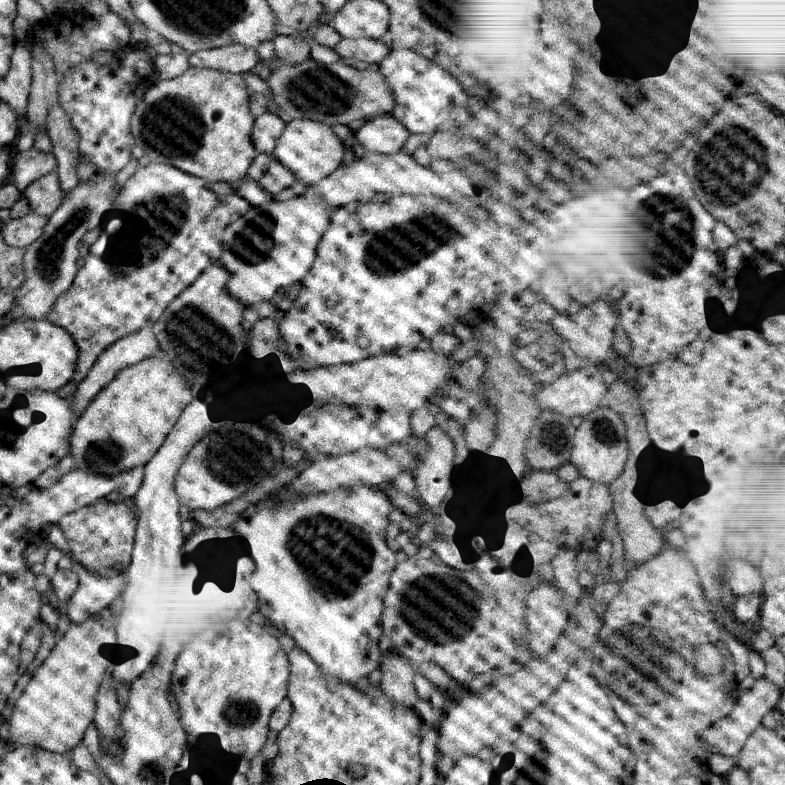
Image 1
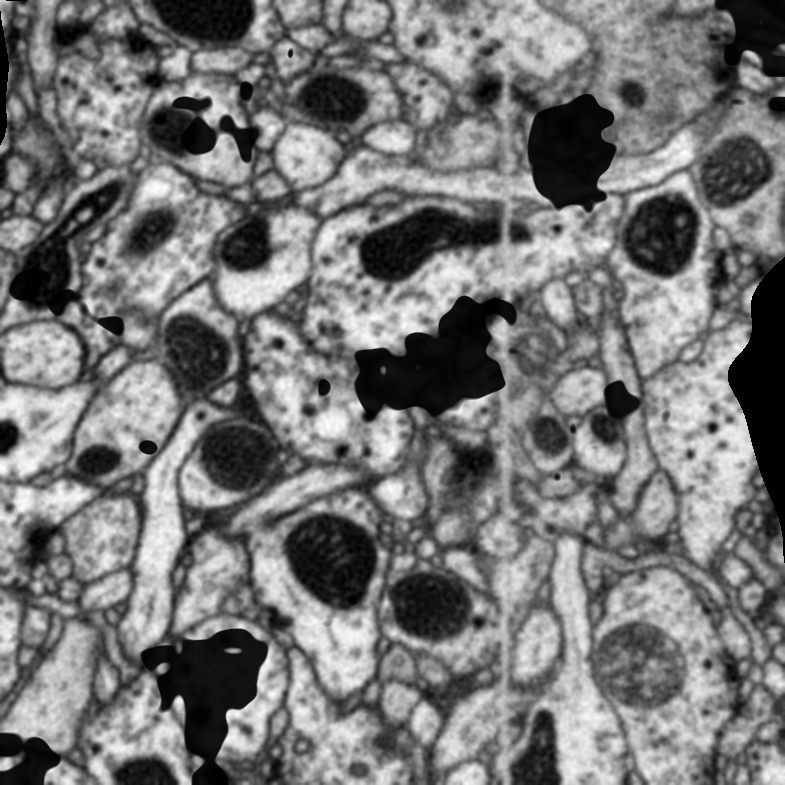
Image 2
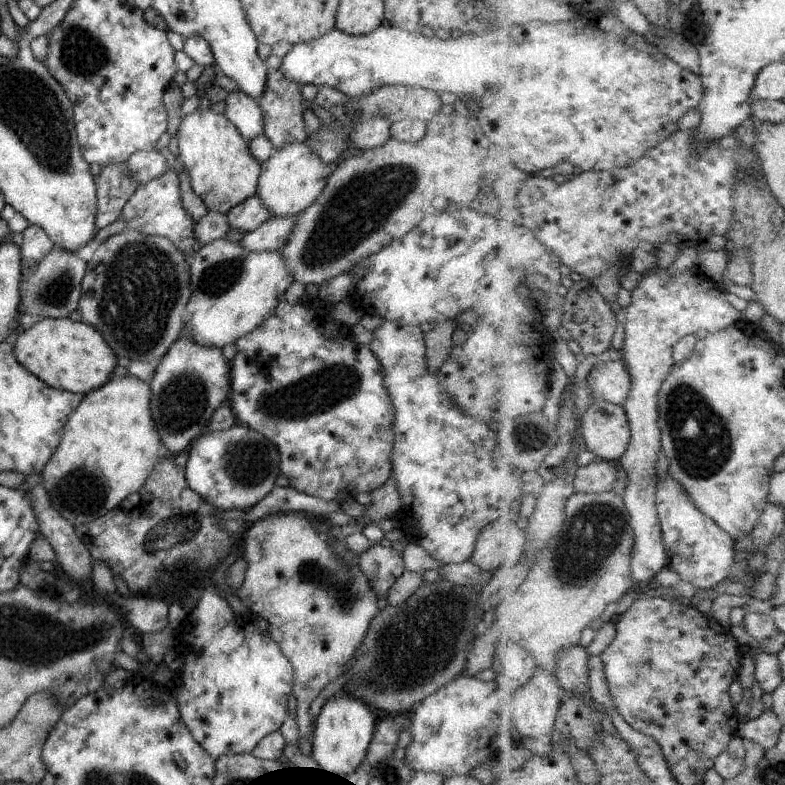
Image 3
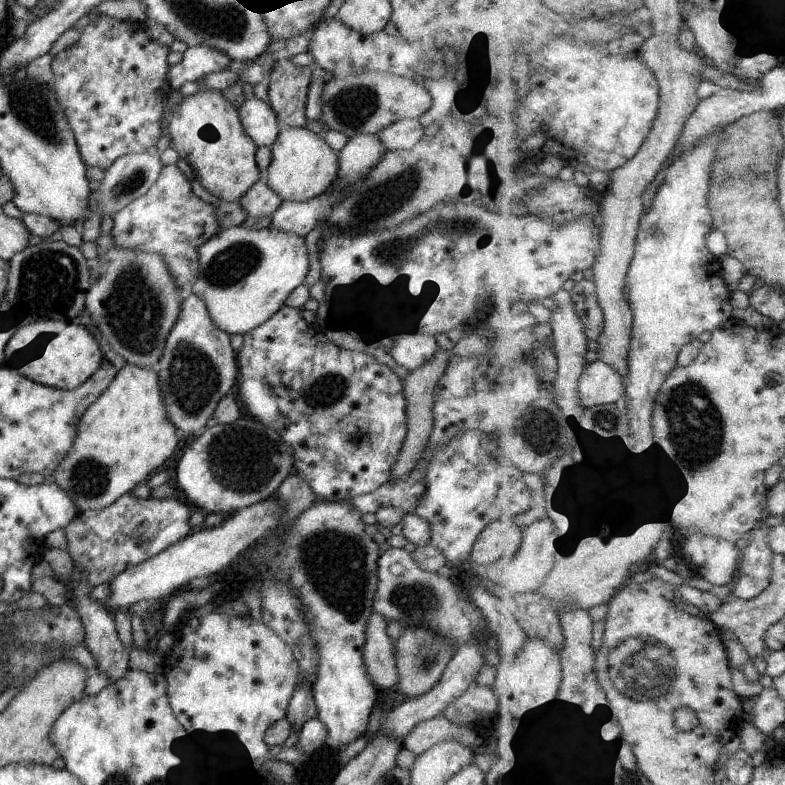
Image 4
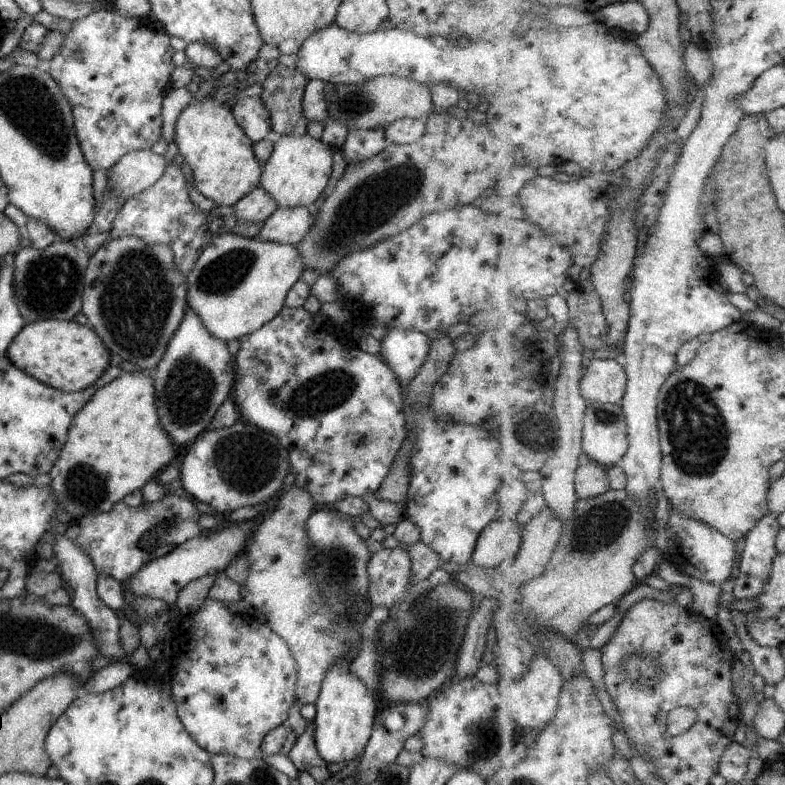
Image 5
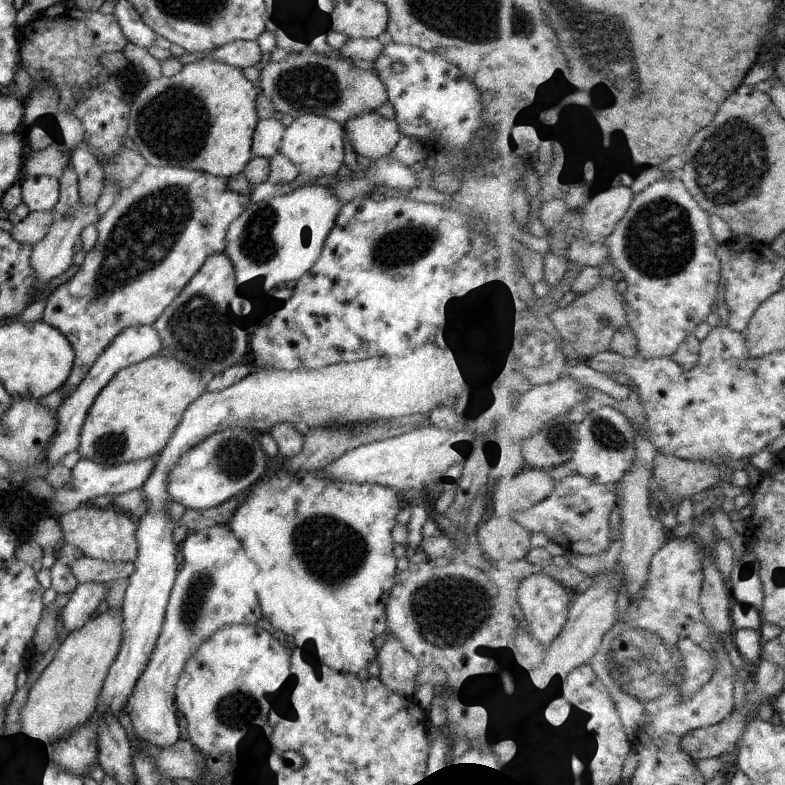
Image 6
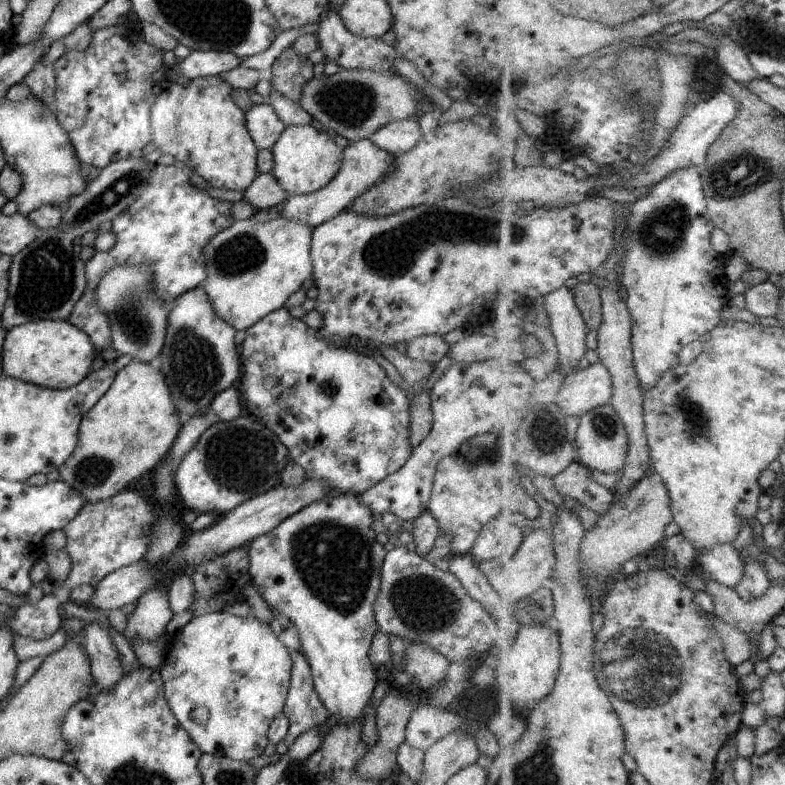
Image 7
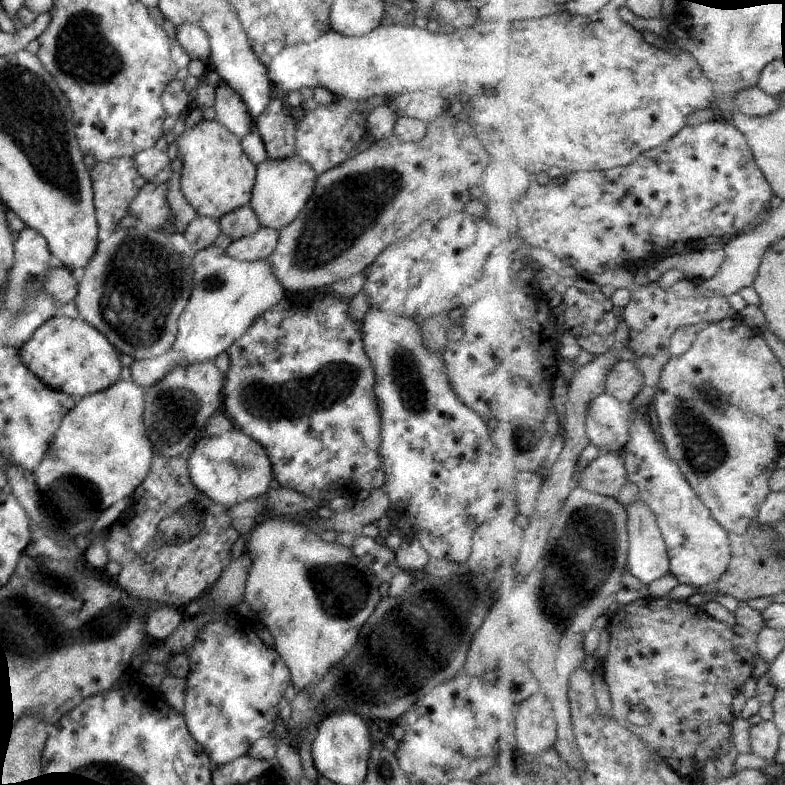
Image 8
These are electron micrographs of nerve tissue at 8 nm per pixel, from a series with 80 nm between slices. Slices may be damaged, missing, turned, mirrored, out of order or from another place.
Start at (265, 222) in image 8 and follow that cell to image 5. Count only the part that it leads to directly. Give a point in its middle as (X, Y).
(295, 176)

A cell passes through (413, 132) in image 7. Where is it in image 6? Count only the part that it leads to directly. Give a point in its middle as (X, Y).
(372, 136)

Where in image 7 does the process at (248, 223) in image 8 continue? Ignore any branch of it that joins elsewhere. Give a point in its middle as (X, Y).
(263, 192)

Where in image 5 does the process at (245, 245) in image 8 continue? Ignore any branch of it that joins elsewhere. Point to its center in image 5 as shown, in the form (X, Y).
(286, 226)

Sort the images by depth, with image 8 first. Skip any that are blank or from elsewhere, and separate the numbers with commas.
8, 3, 5, 4, 7, 2, 1, 6

